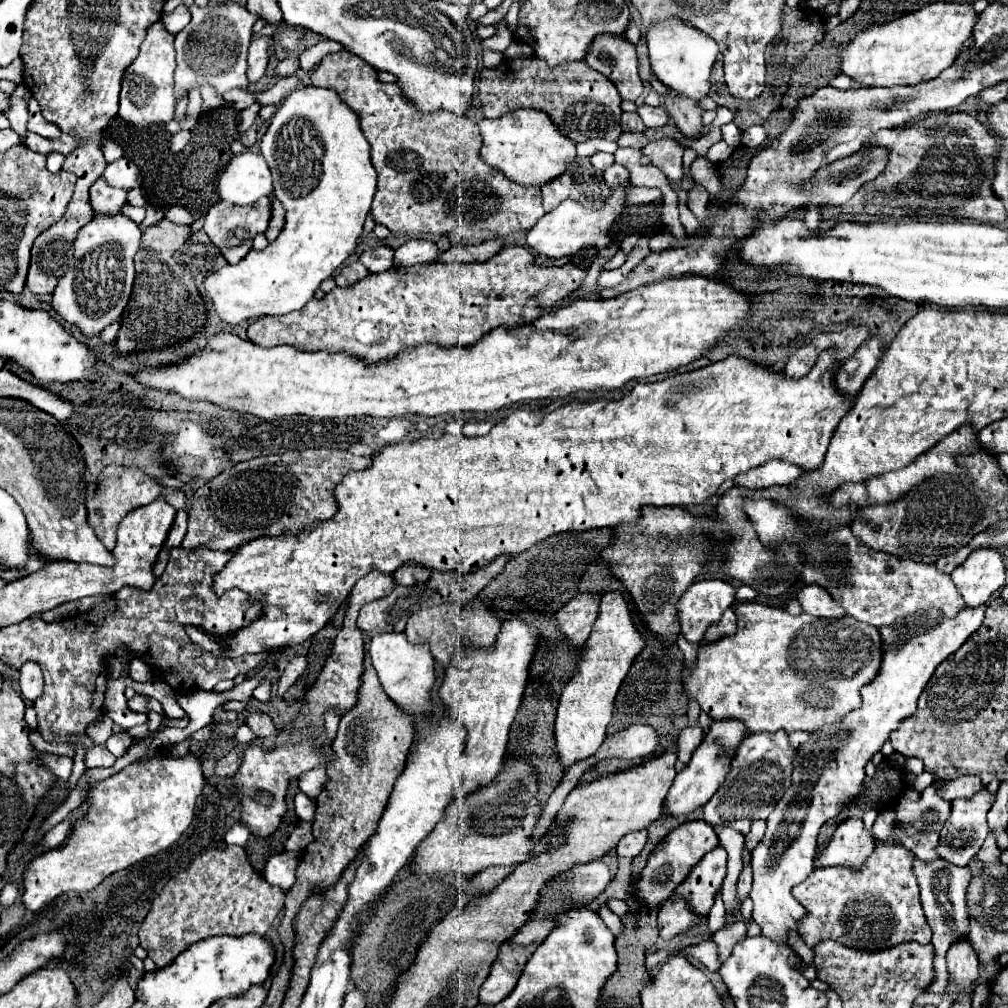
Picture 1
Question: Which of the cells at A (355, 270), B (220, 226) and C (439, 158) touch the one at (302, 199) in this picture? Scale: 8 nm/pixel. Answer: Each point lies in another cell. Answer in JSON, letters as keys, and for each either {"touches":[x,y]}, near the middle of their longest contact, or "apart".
{"A":{"touches":[336,271]},"B":{"touches":[240,259]},"C":{"touches":[361,131]}}

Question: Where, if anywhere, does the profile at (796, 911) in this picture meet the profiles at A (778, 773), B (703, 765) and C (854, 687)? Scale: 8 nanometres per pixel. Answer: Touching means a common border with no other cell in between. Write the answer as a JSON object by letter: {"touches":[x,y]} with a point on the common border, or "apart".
{"A":{"touches":[788,787]},"B":"apart","C":{"touches":[860,689]}}

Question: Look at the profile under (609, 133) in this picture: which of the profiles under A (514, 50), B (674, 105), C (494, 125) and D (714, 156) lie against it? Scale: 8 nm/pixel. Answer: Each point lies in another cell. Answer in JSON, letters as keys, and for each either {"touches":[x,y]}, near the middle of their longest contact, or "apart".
{"A":{"touches":[519,58]},"B":"apart","C":{"touches":[542,112]},"D":"apart"}

